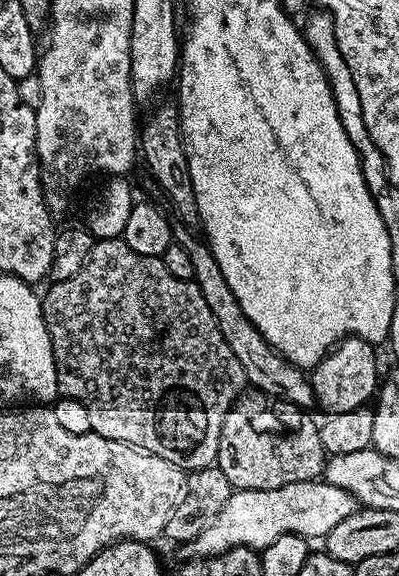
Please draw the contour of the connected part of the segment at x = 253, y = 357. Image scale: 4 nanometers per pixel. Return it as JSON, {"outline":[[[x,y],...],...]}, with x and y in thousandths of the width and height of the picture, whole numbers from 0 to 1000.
{"outline":[[[444,394],[434,401],[434,417],[459,436],[469,436],[484,464],[484,490],[509,505],[509,519],[519,519],[519,533],[529,533],[529,547],[539,547],[539,561],[549,561],[549,575],[559,575],[559,589],[569,589],[569,602],[599,623],[599,637],[609,637],[614,660],[647,682],[664,682],[687,696],[717,696],[732,703],[774,707],[787,701],[784,663],[767,642],[732,634],[714,620],[702,620],[689,608],[649,582],[639,561],[609,547],[609,533],[599,533],[599,519],[589,519],[589,505],[569,498],[569,483],[549,470],[549,457],[539,457],[539,443],[521,424],[501,410],[491,411],[474,394]]]}

